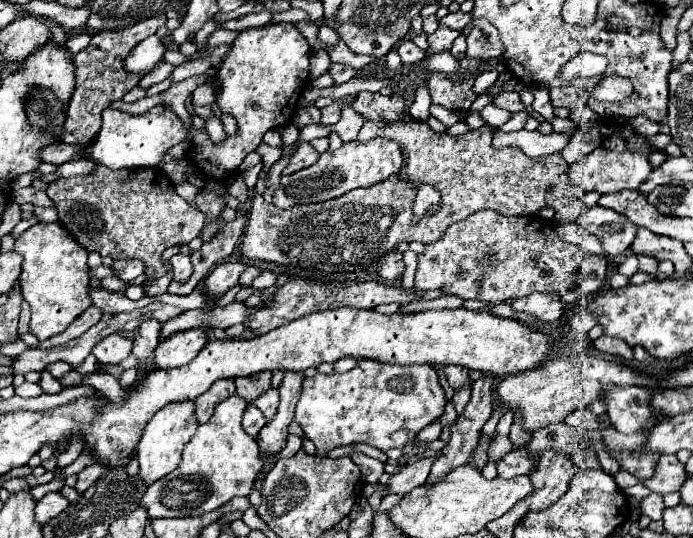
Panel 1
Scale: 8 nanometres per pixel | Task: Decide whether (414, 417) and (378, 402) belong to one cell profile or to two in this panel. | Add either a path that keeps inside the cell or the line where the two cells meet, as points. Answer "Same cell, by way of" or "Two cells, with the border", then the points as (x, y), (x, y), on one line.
Same cell, by way of (394, 395)

